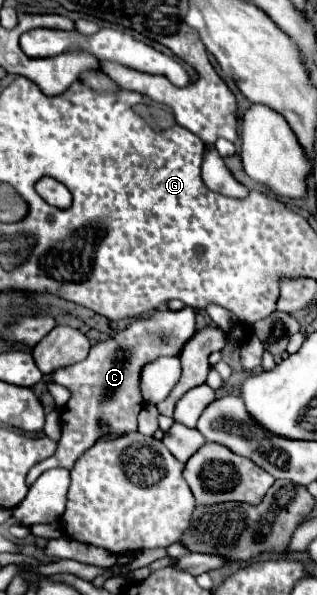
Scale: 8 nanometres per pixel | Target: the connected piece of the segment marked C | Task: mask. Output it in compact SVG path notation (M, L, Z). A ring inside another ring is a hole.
M185 307L181 311L157 311L153 317L137 319L115 337L93 345L81 365L75 363L53 371L51 381L65 385L71 391L71 399L61 413L63 435L59 439L55 455L37 463L29 471L27 485L31 485L47 469L71 469L79 455L101 437L101 431L97 429L99 419L109 423L109 433L129 433L137 429L137 415L143 407L143 399L139 393L139 369L161 355L179 355L187 339L193 337L195 315L197 311L193 307Z

